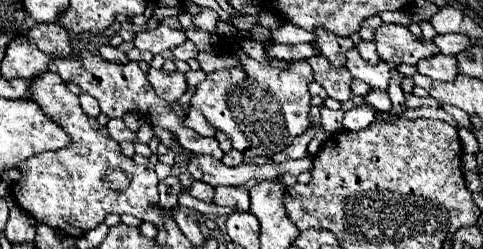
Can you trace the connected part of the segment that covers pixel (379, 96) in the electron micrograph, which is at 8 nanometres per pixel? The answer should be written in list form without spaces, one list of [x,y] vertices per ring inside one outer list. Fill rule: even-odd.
[[[371,90],[367,96],[363,96],[363,100],[365,100],[367,104],[371,104],[371,106],[373,106],[375,110],[379,110],[379,112],[385,112],[385,110],[391,108],[391,100],[389,100],[387,92]]]

